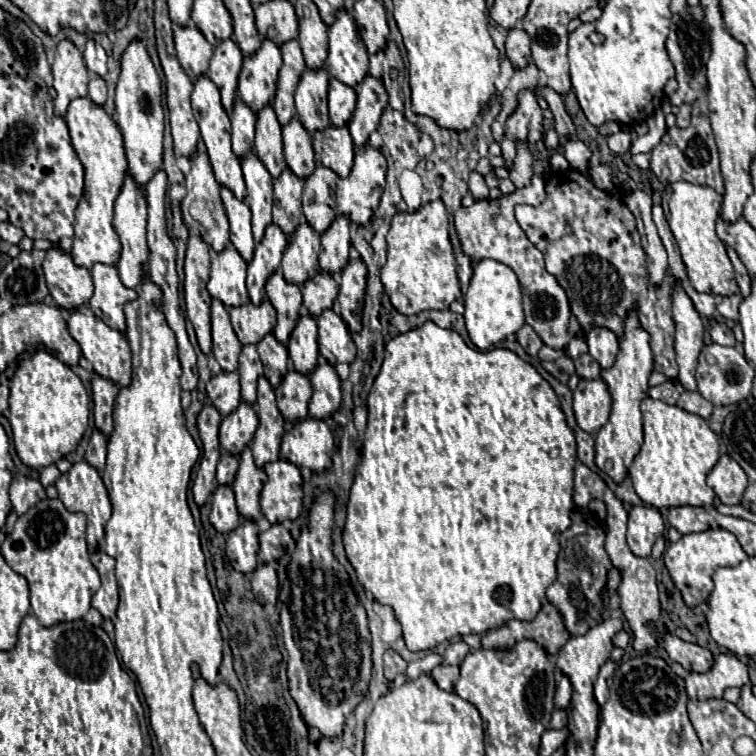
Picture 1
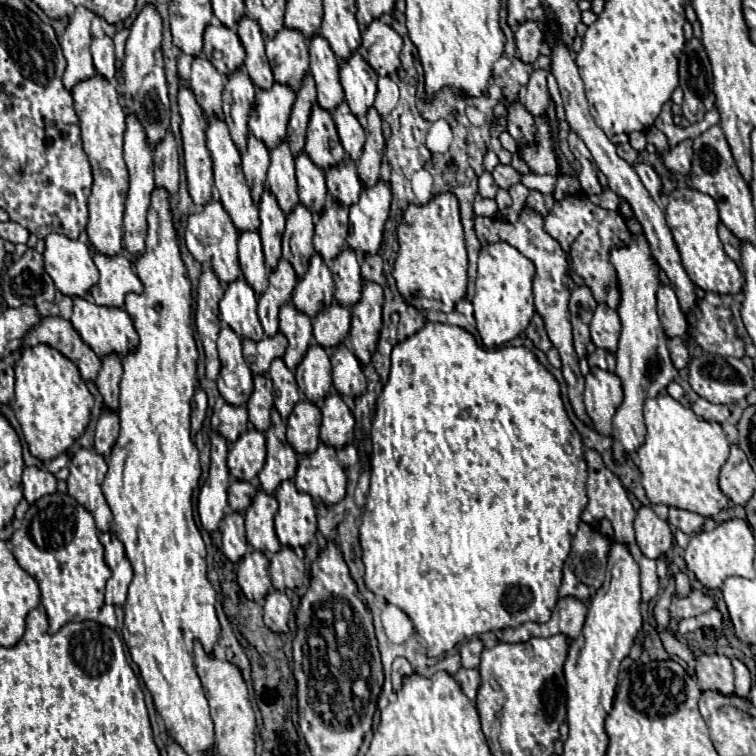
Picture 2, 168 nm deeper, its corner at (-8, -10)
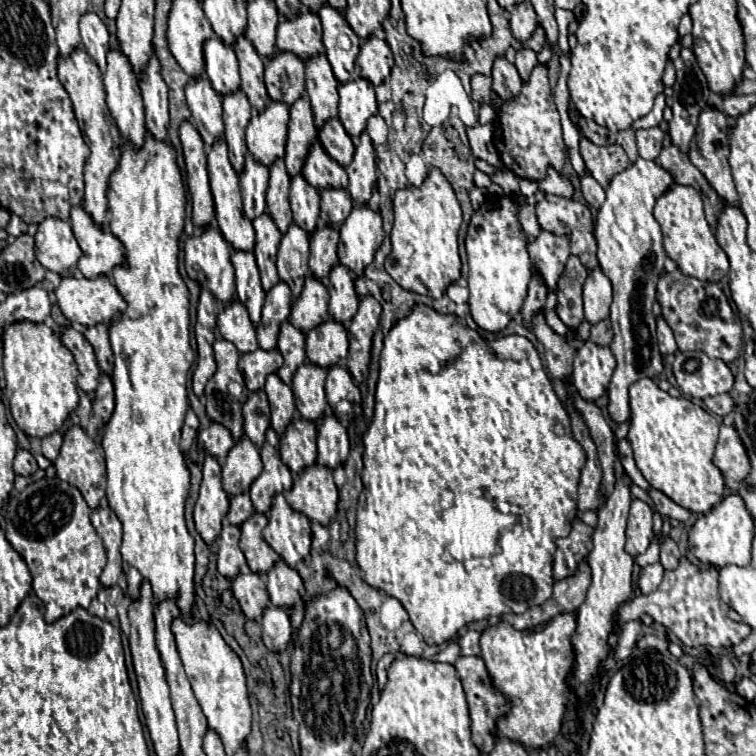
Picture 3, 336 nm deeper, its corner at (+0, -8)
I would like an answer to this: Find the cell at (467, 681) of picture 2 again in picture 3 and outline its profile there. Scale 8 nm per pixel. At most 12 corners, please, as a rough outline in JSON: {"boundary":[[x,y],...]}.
{"boundary":[[458,657],[472,741],[488,753],[508,701],[492,689],[480,657]]}

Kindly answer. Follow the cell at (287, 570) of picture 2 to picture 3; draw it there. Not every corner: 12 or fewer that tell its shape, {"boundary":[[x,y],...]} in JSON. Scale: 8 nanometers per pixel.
{"boundary":[[276,561],[266,573],[272,605],[292,607],[304,595],[296,569]]}

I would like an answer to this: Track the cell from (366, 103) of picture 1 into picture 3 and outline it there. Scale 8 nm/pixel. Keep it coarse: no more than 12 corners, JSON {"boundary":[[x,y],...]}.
{"boundary":[[360,135],[354,159],[346,167],[348,191],[368,203],[376,185],[376,153]]}

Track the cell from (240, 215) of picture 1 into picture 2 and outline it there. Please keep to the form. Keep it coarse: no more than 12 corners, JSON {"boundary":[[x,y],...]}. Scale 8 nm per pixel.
{"boundary":[[240,233],[238,253],[246,283],[256,295],[268,287],[258,233]]}

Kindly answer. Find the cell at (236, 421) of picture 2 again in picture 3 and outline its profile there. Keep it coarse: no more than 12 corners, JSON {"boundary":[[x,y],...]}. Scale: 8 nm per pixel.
{"boundary":[[212,421],[200,433],[200,445],[214,457],[224,457],[234,445],[232,433]]}

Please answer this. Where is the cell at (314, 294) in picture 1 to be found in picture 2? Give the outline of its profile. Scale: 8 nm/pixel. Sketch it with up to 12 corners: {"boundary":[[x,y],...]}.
{"boundary":[[334,301],[312,319],[318,345],[334,349],[350,331],[350,311]]}

